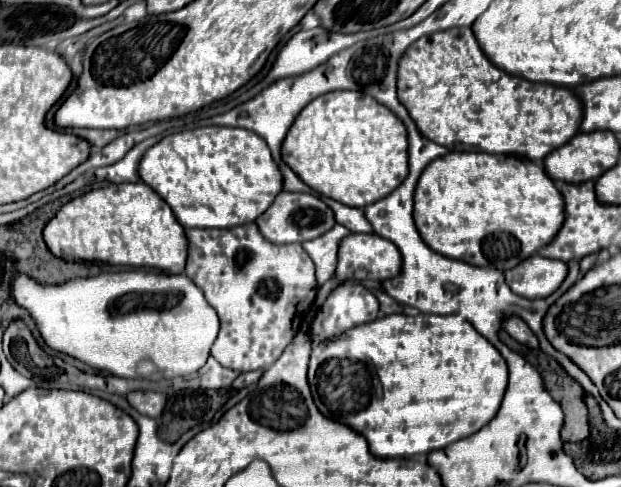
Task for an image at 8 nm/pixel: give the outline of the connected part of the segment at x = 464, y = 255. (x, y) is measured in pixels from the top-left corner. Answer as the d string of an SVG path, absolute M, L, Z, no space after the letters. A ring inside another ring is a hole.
M446 153L420 175L414 191L414 223L424 243L450 259L506 271L548 245L564 223L564 201L544 167L518 155Z

